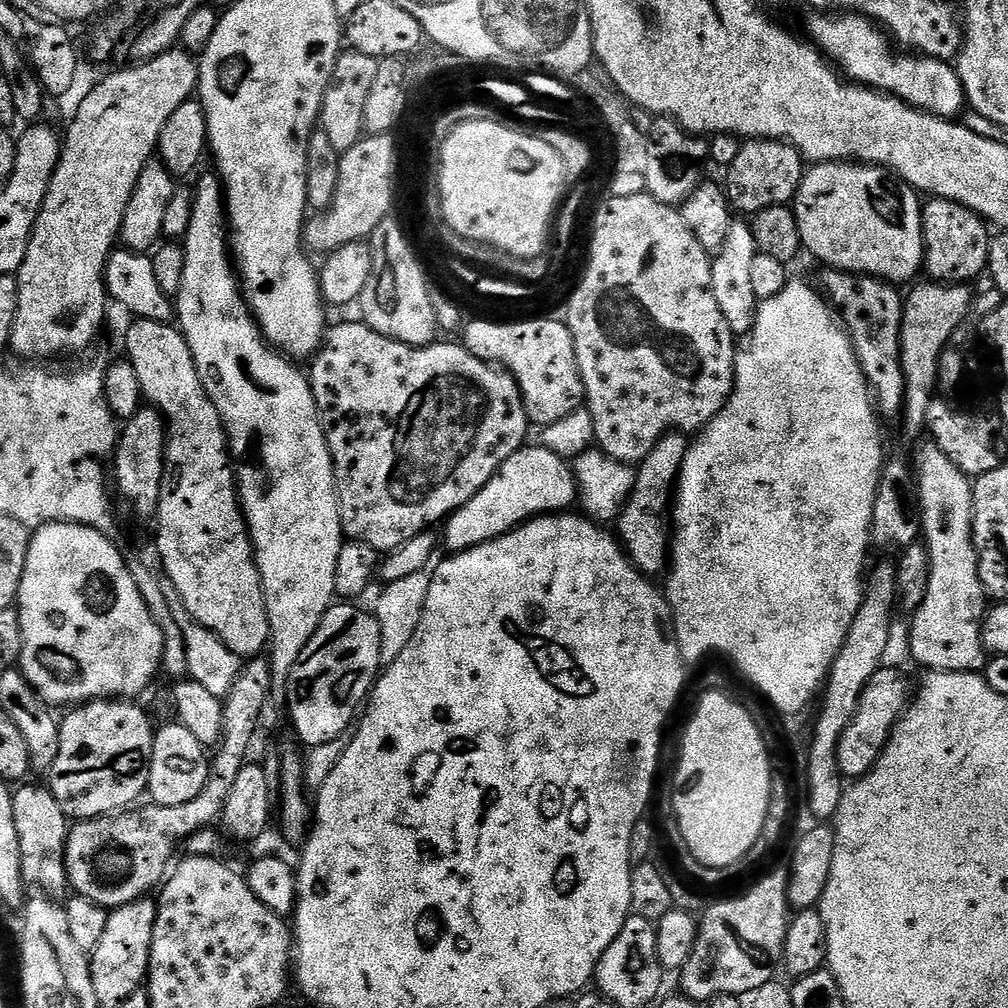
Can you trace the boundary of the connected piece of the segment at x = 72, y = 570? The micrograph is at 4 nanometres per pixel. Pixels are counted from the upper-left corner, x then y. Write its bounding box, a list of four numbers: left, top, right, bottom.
[18,520,164,706]

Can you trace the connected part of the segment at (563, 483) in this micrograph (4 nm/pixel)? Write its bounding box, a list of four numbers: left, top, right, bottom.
[442,446,577,553]

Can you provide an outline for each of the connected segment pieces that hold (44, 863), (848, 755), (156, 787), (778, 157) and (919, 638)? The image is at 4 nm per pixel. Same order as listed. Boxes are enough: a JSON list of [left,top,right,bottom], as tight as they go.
[[12,782,70,902],[838,666,910,781],[147,722,210,808],[726,139,806,214],[908,442,990,673]]

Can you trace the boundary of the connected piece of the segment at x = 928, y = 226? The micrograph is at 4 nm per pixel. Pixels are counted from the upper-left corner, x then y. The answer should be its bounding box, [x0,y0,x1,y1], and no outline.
[922,199,990,284]

